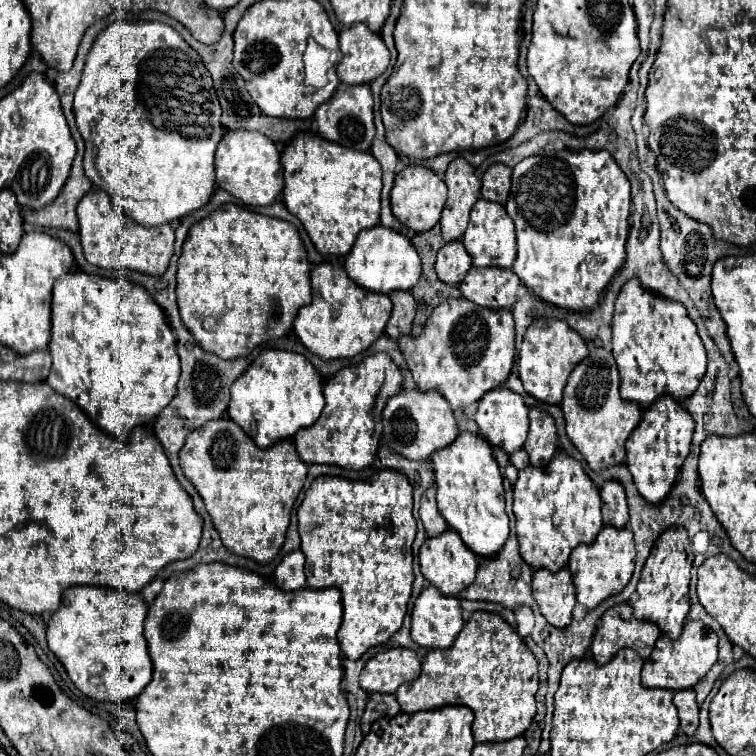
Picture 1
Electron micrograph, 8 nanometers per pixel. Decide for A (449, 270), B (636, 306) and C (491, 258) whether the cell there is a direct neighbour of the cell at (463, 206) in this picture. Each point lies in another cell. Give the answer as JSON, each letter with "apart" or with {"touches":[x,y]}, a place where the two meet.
{"A":{"touches":[452,239]},"B":"apart","C":{"touches":[468,217]}}

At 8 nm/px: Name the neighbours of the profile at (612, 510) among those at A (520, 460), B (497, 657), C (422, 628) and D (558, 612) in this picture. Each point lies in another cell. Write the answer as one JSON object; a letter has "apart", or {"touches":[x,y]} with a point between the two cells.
{"A":"apart","B":"apart","C":"apart","D":"apart"}

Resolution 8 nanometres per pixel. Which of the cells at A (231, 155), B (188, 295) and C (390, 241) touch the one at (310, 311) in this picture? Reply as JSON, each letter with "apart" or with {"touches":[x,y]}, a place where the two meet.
{"A":"apart","B":{"touches":[308,303]},"C":{"touches":[360,285]}}

